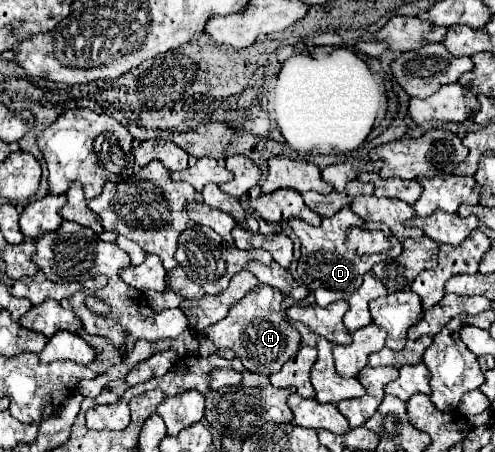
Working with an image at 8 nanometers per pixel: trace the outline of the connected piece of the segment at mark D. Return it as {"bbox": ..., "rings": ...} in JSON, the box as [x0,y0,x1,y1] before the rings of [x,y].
{"bbox":[290,208,386,308],"rings":[[[342,208],[334,216],[322,218],[320,226],[310,226],[300,218],[290,218],[290,228],[300,238],[300,244],[302,244],[302,256],[298,260],[298,280],[300,280],[300,284],[304,284],[308,290],[314,292],[318,306],[324,308],[330,302],[348,300],[352,296],[352,292],[356,288],[360,288],[362,276],[366,272],[370,272],[374,264],[382,262],[382,258],[386,256],[386,254],[356,256],[354,252],[348,252],[348,248],[346,248],[348,230],[356,228],[356,226],[362,228],[362,224],[364,222],[350,208]]]}

